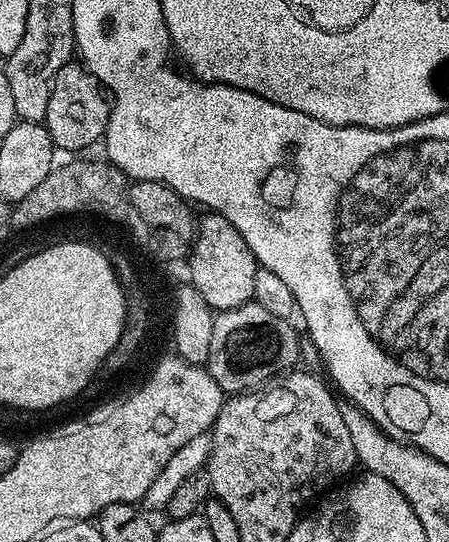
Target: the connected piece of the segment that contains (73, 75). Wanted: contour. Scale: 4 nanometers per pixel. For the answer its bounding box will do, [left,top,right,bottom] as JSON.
[42,63,112,150]

